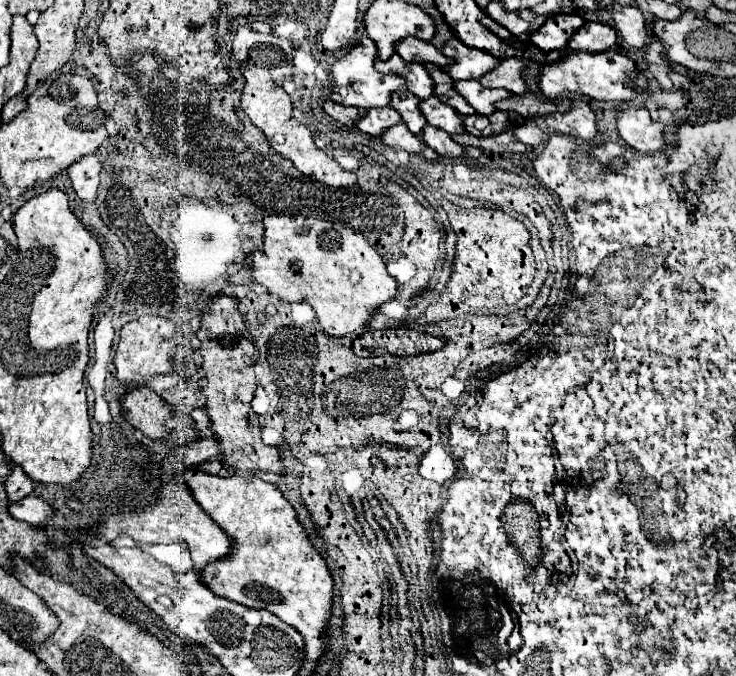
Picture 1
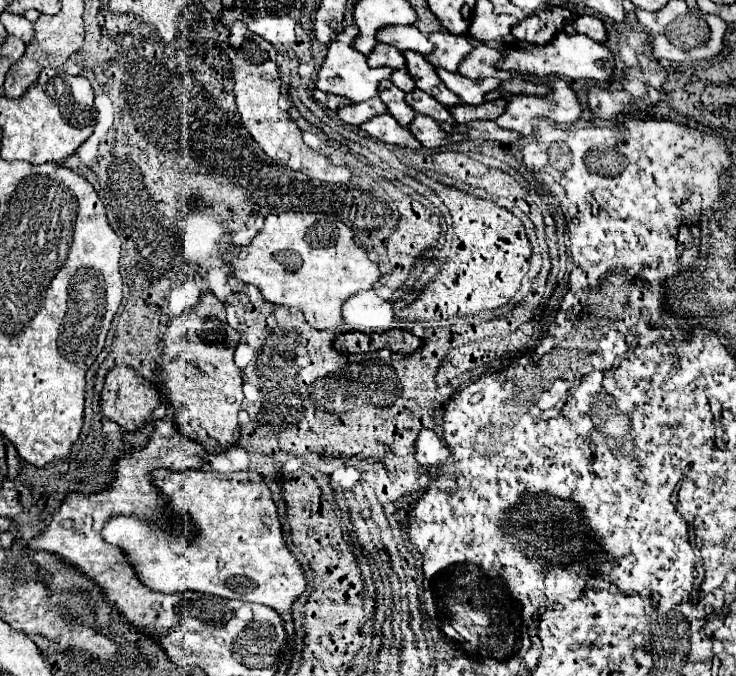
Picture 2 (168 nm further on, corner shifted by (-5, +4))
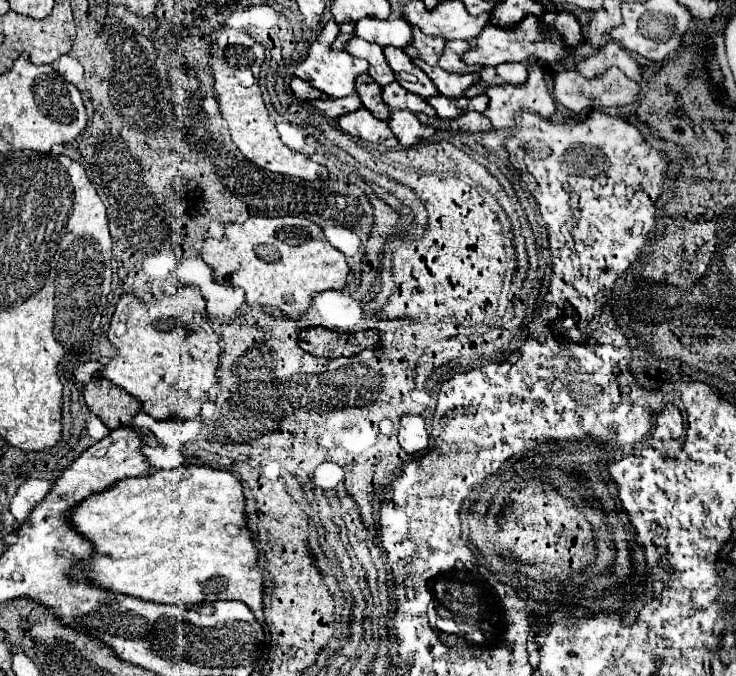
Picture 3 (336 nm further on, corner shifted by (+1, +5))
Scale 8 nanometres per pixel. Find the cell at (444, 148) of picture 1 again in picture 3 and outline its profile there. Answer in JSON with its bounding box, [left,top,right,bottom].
[388,111,434,147]

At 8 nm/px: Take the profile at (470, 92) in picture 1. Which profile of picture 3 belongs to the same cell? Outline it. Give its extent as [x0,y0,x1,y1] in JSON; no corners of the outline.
[412,59,478,97]

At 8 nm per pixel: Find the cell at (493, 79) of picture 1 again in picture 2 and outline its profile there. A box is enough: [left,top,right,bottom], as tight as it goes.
[460,44,512,80]

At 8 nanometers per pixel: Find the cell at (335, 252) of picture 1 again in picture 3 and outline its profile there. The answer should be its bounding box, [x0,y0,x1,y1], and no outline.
[200,215,350,317]

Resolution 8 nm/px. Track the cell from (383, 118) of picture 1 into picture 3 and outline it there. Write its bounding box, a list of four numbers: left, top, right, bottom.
[308,95,362,119]

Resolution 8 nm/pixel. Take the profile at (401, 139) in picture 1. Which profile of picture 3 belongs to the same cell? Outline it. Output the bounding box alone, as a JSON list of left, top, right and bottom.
[338,109,398,147]

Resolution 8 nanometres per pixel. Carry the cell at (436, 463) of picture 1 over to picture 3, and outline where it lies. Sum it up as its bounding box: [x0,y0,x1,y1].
[398,415,428,455]

